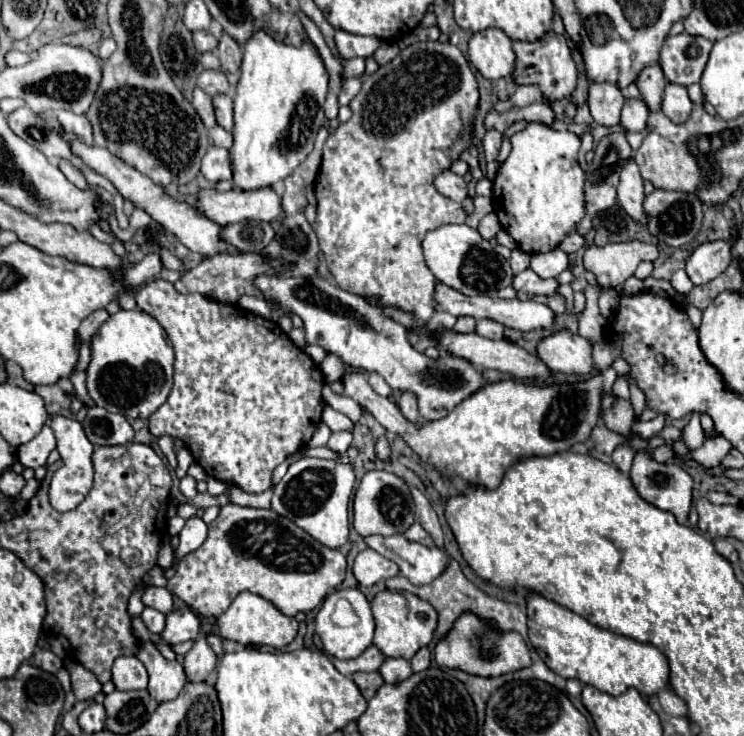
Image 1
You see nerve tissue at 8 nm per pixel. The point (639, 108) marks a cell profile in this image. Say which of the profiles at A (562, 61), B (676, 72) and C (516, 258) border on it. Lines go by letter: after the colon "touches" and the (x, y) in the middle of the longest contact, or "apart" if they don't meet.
A: apart
B: apart
C: apart

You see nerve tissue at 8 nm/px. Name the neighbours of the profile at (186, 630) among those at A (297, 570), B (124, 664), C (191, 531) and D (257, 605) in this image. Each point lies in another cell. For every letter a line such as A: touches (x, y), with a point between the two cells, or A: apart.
A: touches (195, 612)
B: apart
C: apart
D: apart

